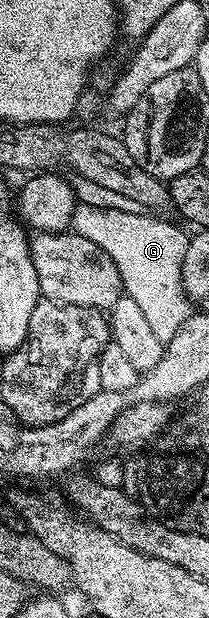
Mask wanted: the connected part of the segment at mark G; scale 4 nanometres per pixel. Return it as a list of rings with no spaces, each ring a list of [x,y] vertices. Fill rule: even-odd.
[[[75,205],[74,220],[72,223],[73,233],[84,236],[93,242],[103,254],[108,255],[116,264],[120,272],[120,280],[125,297],[136,300],[140,312],[148,320],[152,332],[161,342],[168,343],[172,336],[184,324],[184,320],[192,313],[192,303],[187,297],[186,290],[182,286],[181,264],[187,246],[187,235],[182,235],[181,225],[173,226],[170,222],[165,222],[165,217],[155,216],[147,212],[137,214],[136,212],[116,212],[116,208],[96,208],[95,206]]]

